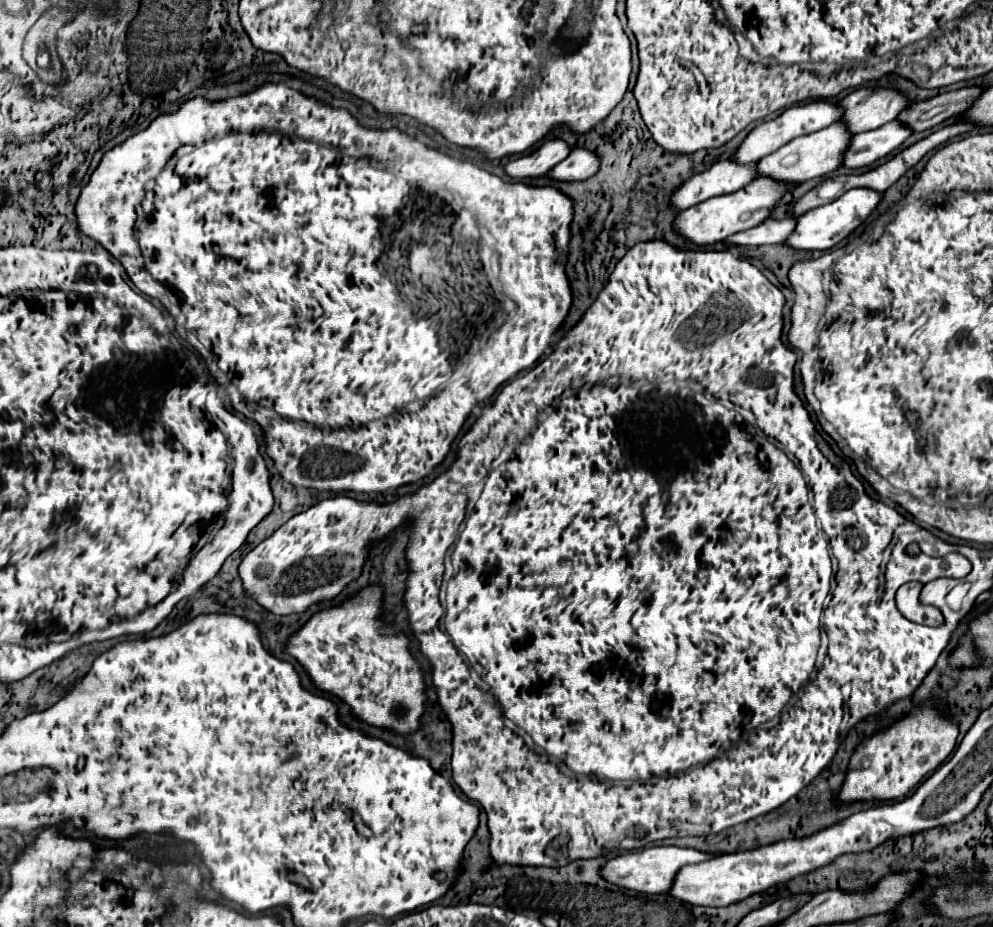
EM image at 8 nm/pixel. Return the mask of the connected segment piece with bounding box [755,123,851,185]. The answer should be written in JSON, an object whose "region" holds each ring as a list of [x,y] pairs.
{"region":[[[833,123],[817,133],[811,135],[803,135],[801,139],[793,139],[793,143],[787,143],[785,147],[781,147],[779,151],[775,151],[773,155],[767,155],[765,159],[761,159],[757,163],[757,177],[769,177],[775,183],[781,185],[801,185],[809,179],[815,177],[825,177],[829,173],[833,173],[837,167],[841,167],[841,159],[845,153],[845,147],[849,145],[849,131],[845,131],[843,123]]]}

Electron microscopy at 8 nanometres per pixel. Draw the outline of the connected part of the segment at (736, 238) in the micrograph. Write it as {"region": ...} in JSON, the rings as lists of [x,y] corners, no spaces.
{"region":[[[769,219],[759,223],[757,227],[751,227],[747,231],[739,231],[731,237],[727,237],[723,243],[735,243],[735,245],[775,245],[775,243],[783,243],[789,235],[789,231],[793,231],[793,223],[795,219]]]}

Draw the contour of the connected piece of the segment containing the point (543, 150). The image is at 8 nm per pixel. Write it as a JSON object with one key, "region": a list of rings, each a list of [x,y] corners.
{"region":[[[551,139],[551,141],[545,141],[537,151],[509,161],[503,167],[503,171],[513,179],[537,179],[537,177],[543,177],[561,159],[565,159],[569,151],[571,149],[567,147],[565,141]]]}

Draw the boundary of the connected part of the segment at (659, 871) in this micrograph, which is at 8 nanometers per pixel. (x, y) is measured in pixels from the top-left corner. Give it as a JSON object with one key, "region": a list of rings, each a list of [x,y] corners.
{"region":[[[648,846],[637,853],[617,855],[617,857],[609,859],[599,869],[599,875],[601,875],[601,879],[605,879],[611,885],[625,887],[625,889],[631,889],[637,893],[665,893],[673,885],[673,877],[683,865],[699,863],[699,861],[705,861],[707,857],[713,857],[713,855],[707,855],[707,853],[701,853],[695,849],[681,849],[677,846]]]}

